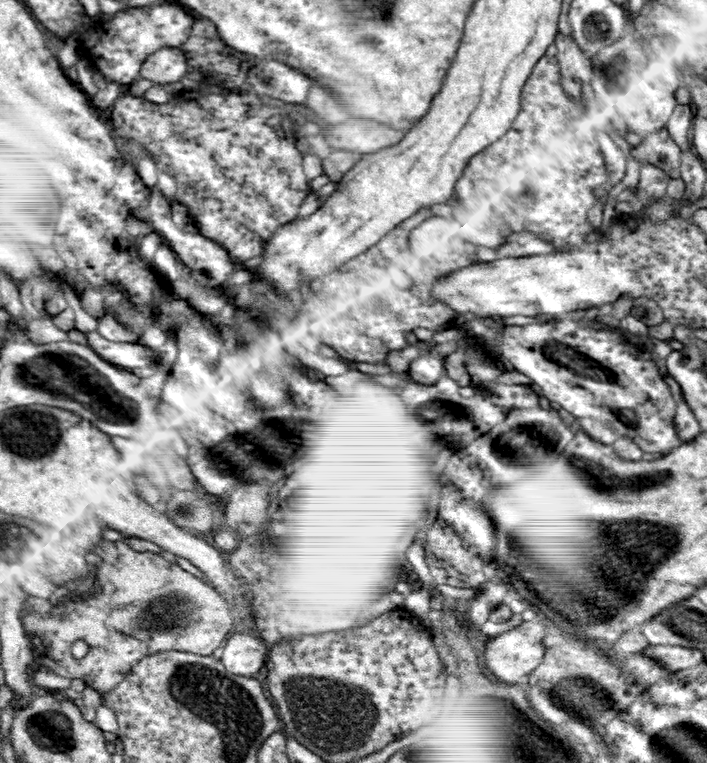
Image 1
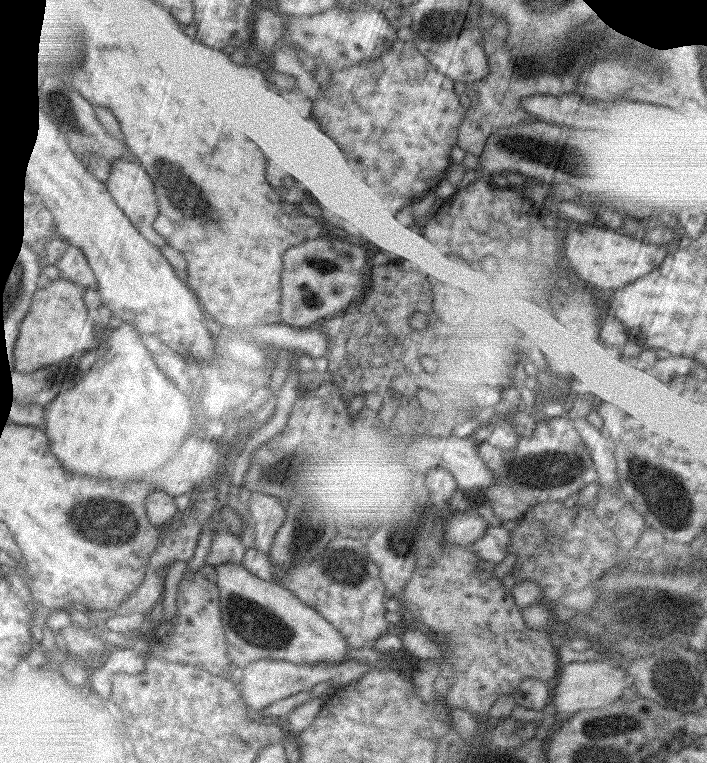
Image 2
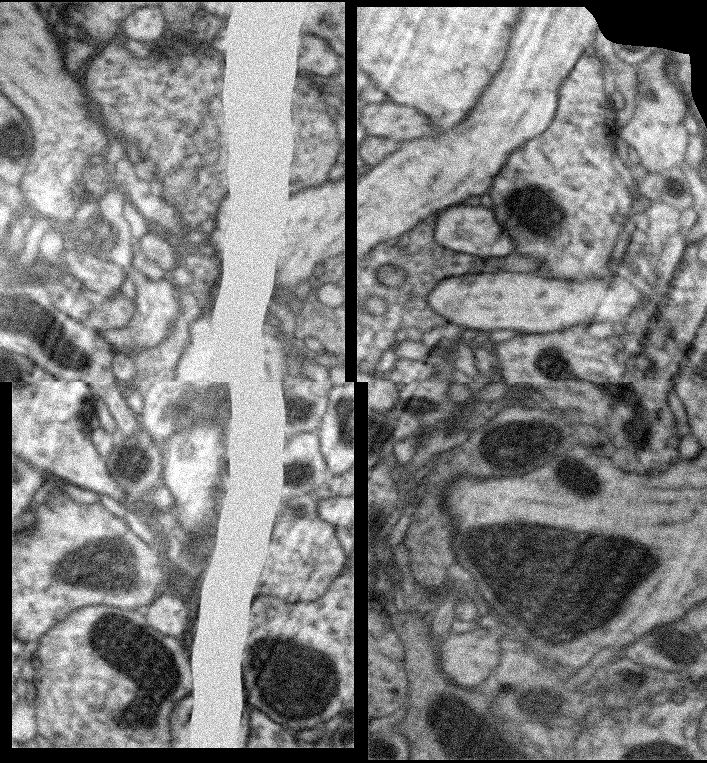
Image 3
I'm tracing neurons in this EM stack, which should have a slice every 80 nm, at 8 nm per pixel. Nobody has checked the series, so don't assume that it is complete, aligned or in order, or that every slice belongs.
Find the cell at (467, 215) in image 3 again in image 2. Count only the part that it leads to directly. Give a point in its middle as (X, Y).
(606, 258)

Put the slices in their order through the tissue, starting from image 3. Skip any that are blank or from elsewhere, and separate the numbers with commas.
3, 1, 2

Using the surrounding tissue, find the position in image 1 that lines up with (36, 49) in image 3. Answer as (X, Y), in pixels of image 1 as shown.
(58, 107)

